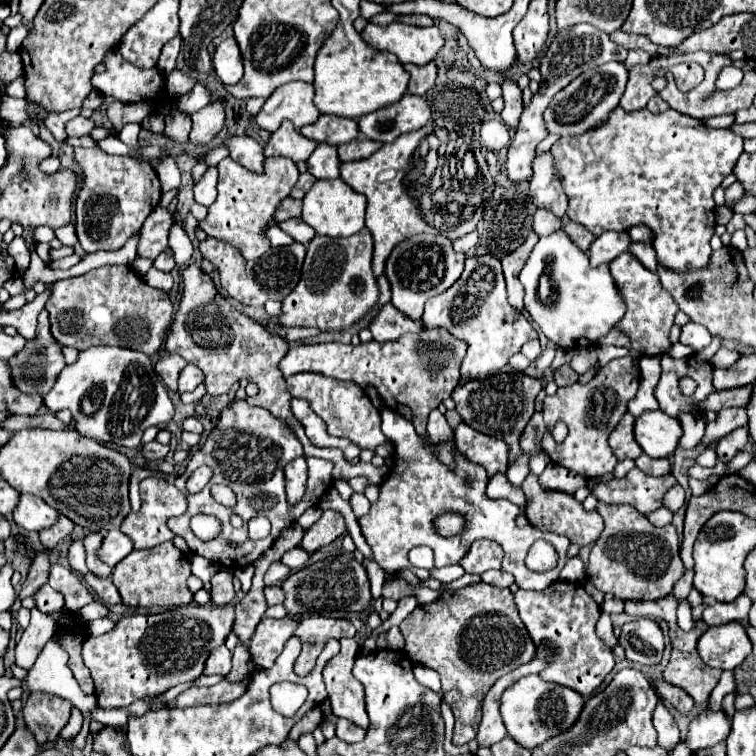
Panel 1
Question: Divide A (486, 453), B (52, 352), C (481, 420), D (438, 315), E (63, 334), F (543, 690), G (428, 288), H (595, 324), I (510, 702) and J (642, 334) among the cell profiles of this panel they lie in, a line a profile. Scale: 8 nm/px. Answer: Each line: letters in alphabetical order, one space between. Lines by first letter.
A
B
C
D
E
F I
G
H
J

